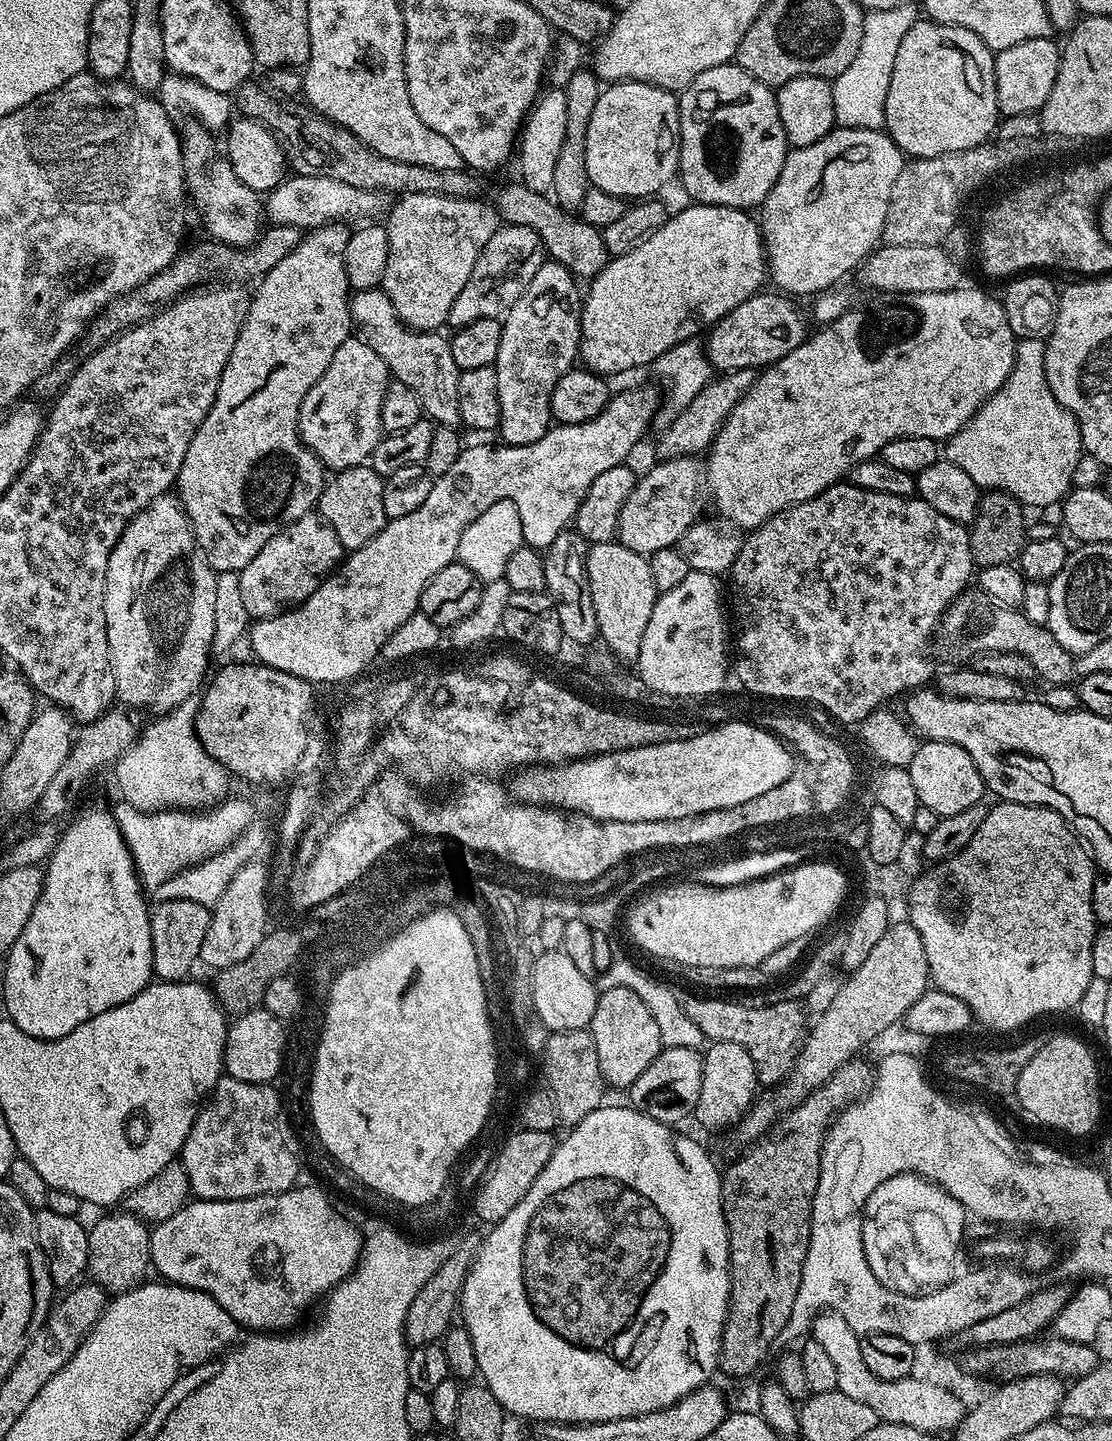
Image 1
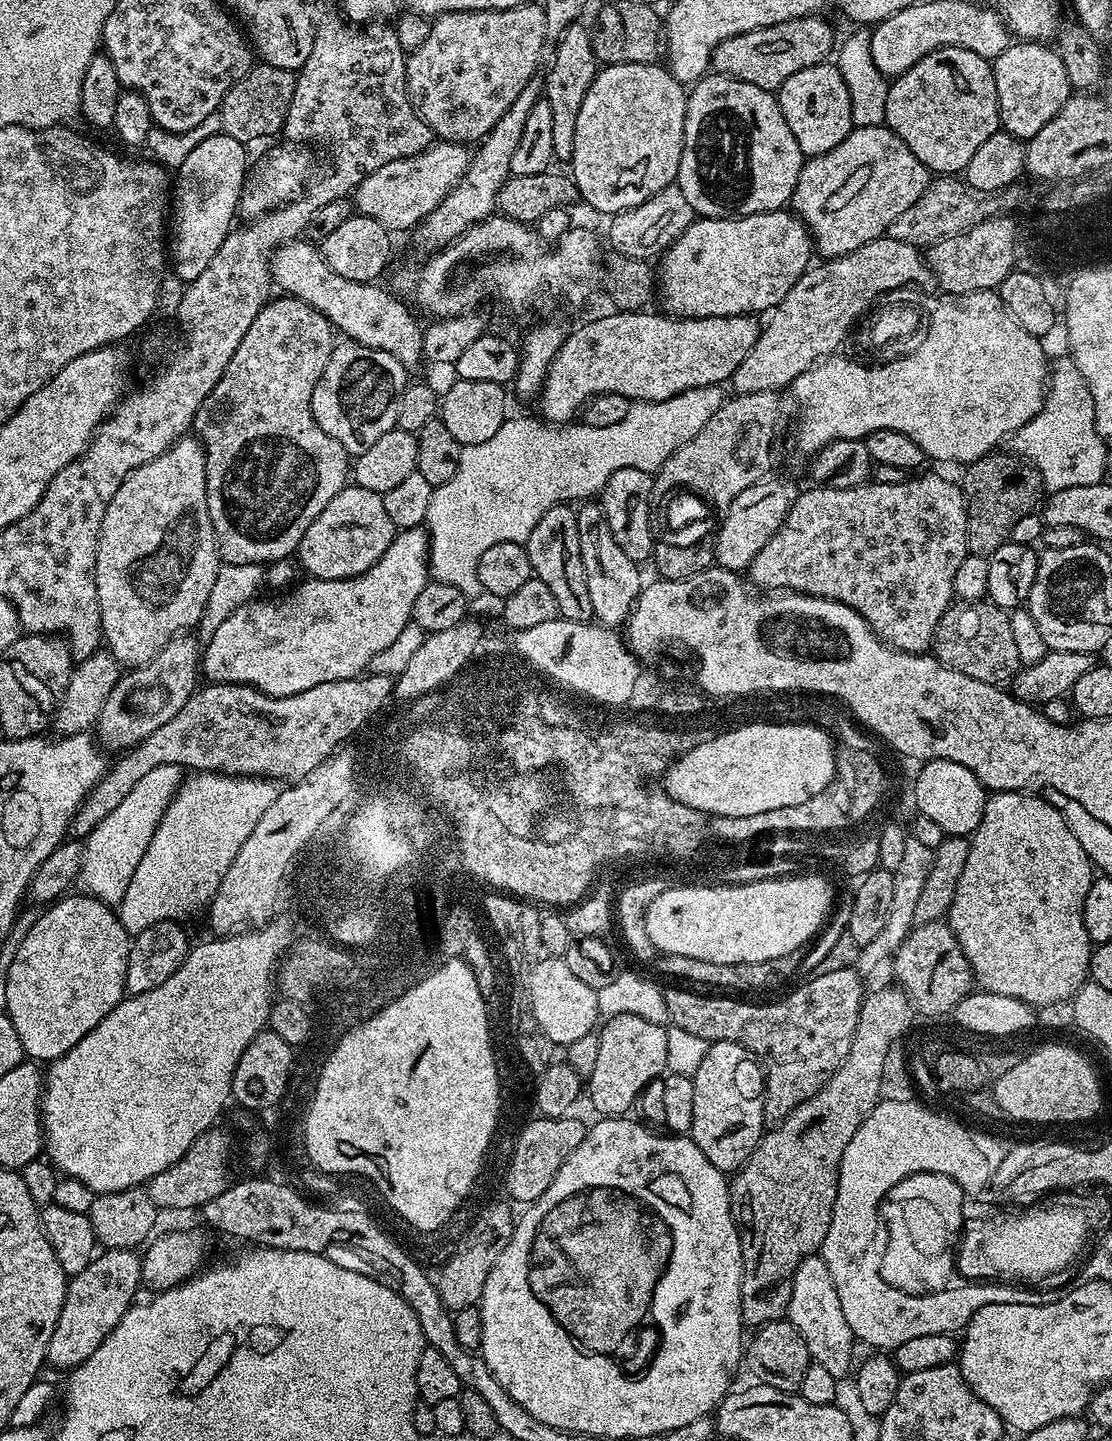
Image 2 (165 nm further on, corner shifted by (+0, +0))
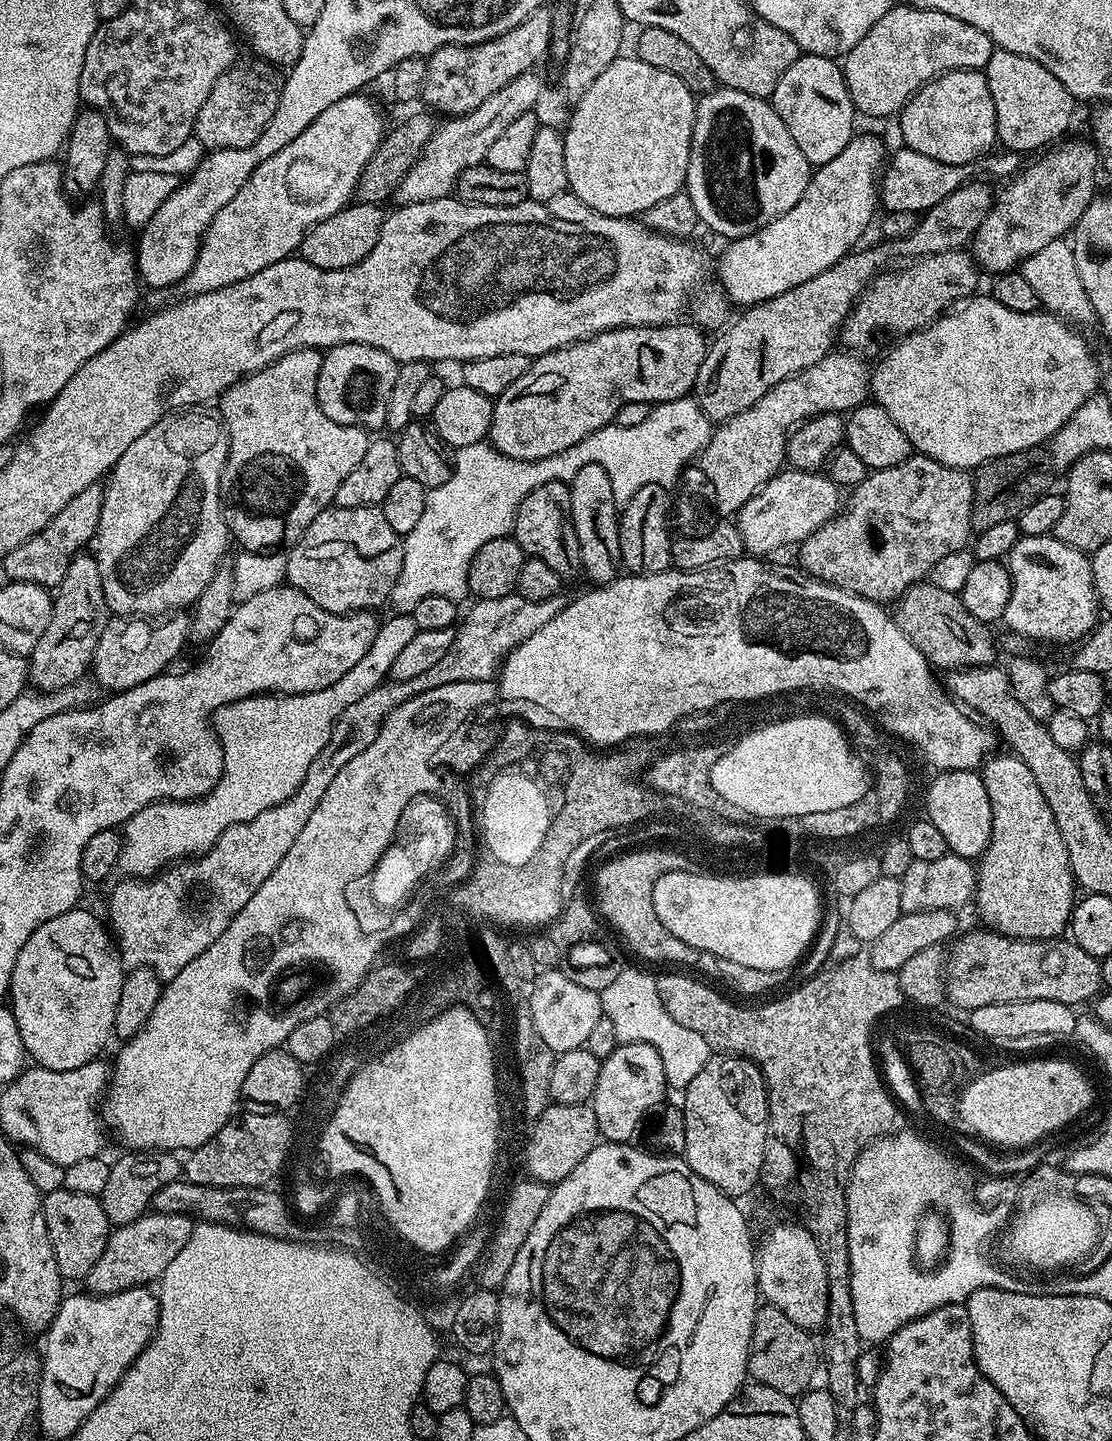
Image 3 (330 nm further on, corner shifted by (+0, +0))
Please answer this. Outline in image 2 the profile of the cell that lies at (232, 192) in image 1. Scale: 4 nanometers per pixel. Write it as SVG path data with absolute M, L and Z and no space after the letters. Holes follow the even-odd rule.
M304 238L285 240L276 249L268 269L273 285L281 293L296 296L314 306L314 310L321 312L339 335L341 332L341 337L370 346L371 349L386 350L408 370L413 370L418 362L421 363L423 327L414 318L413 309L377 283L354 282L350 278L342 278L342 274L334 274L334 270L326 266L315 243Z

